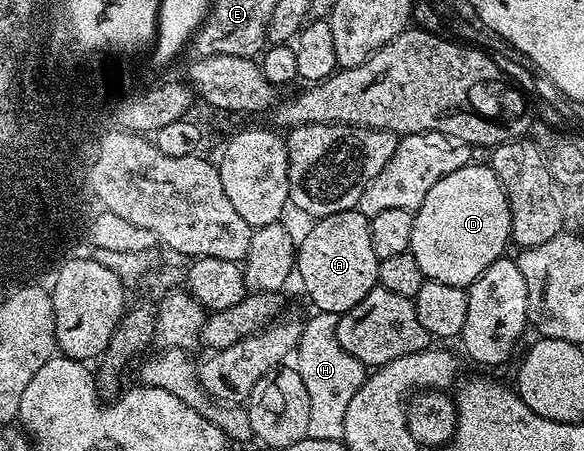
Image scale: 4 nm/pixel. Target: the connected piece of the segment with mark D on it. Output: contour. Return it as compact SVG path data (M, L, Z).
M468 165L452 172L452 176L444 176L440 184L432 187L432 192L424 196L424 204L413 211L412 240L409 254L420 264L423 279L469 288L480 275L486 271L488 264L507 253L506 245L511 245L510 237L510 205L506 199L500 180L489 166Z

